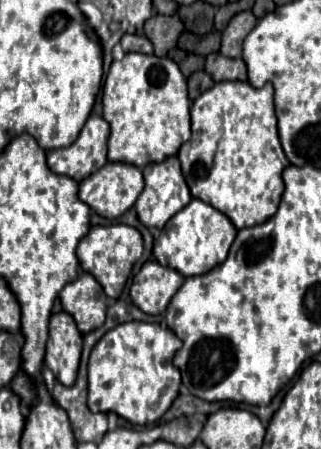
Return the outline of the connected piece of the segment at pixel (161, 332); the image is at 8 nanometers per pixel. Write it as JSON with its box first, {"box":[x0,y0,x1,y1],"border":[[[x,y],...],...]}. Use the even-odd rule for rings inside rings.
{"box":[87,321,181,425],"border":[[[129,321],[121,323],[115,329],[107,331],[91,351],[89,357],[89,399],[87,405],[93,413],[117,413],[119,417],[127,419],[133,425],[151,425],[161,419],[161,415],[171,407],[175,397],[179,395],[181,375],[179,369],[173,365],[173,355],[181,347],[181,339],[171,333],[169,329],[157,323],[143,323],[143,321]]]}

